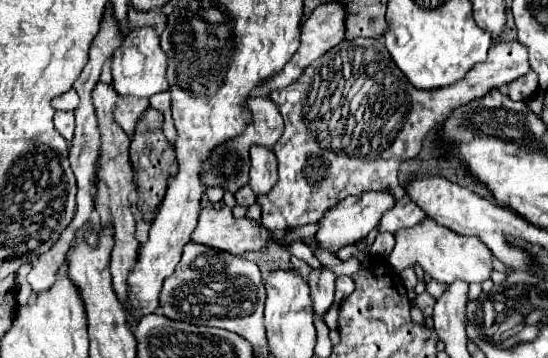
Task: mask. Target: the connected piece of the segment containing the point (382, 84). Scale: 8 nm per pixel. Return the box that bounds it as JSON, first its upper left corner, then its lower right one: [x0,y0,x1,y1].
[256,39,530,231]

